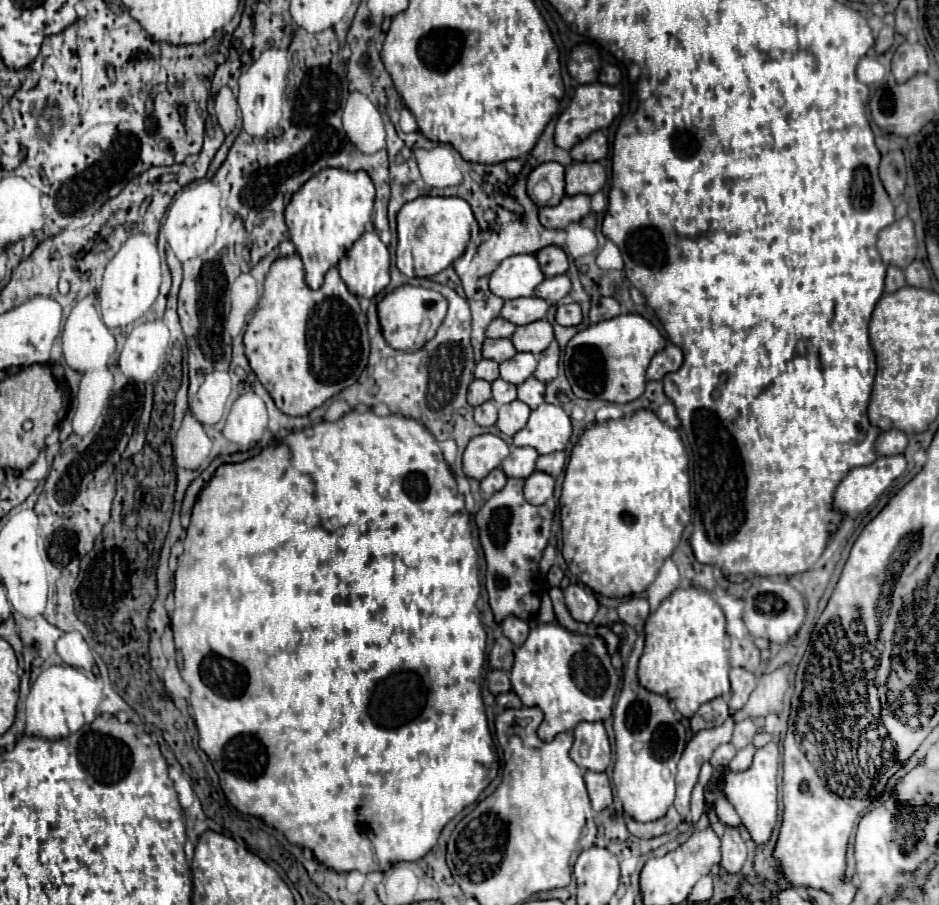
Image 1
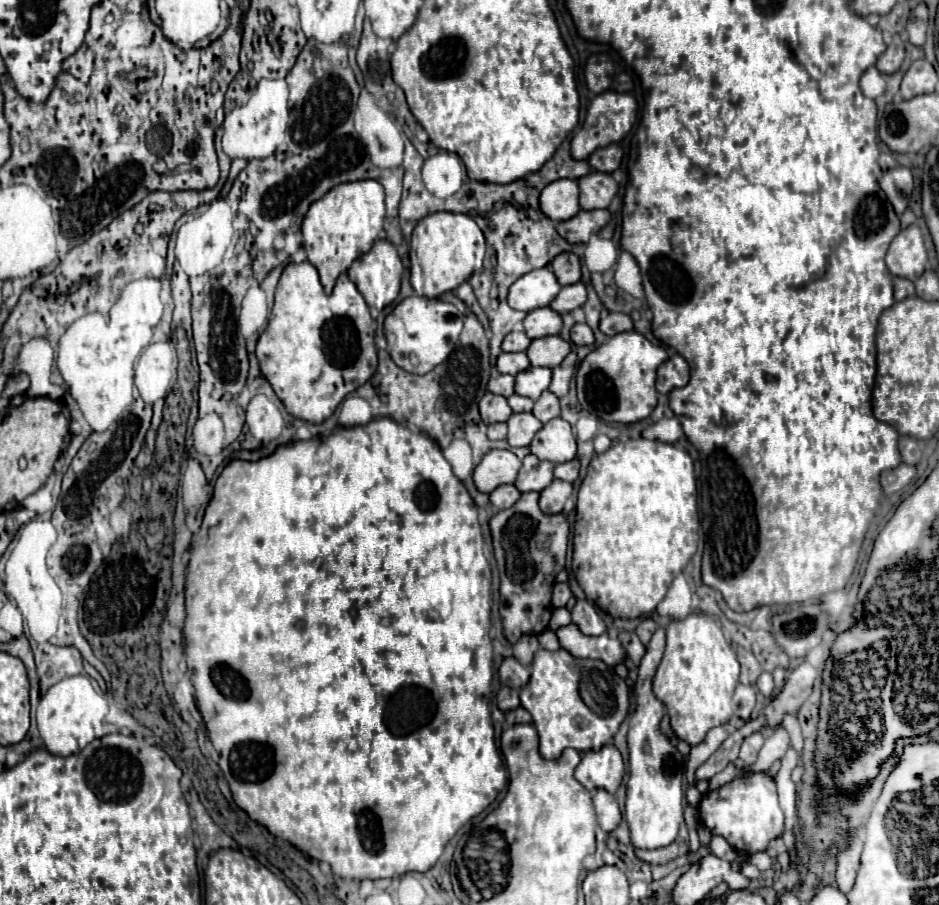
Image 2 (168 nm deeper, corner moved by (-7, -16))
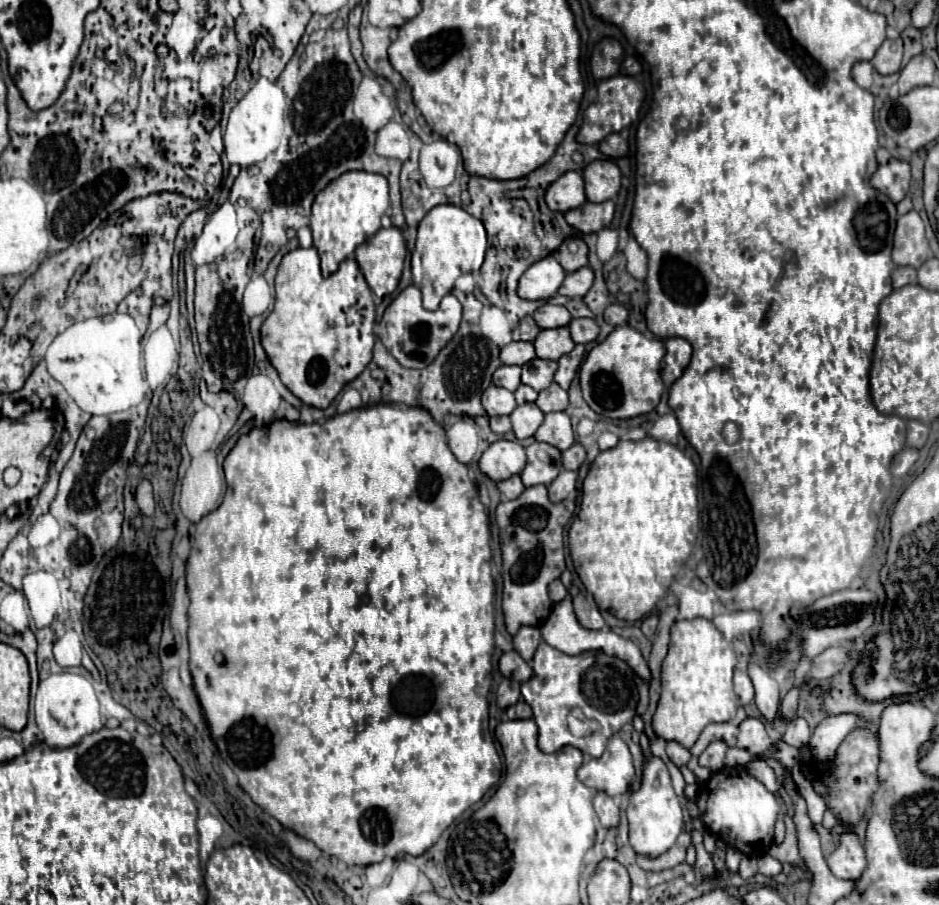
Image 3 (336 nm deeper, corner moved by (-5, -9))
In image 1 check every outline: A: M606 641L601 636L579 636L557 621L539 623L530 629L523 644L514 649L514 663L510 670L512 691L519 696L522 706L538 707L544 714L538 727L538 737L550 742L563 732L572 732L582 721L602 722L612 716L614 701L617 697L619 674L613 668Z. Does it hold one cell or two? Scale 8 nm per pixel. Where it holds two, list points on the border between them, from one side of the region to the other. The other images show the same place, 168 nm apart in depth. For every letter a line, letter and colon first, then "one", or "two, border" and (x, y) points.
A: one

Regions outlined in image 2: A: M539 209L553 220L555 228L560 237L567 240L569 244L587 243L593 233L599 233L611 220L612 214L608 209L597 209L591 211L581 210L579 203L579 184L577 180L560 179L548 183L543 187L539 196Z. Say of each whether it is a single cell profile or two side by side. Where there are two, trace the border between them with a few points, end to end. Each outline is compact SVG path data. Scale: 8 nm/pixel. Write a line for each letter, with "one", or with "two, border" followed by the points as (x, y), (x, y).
A: two, border (580, 211), (568, 219), (555, 223)

